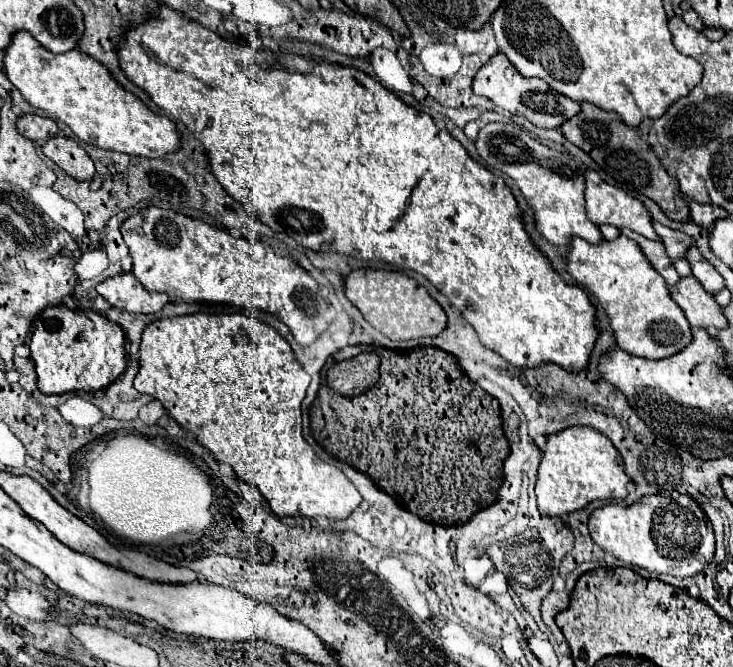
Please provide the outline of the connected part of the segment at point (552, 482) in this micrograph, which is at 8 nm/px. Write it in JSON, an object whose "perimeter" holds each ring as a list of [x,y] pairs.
{"perimeter":[[[571,426],[547,436],[543,458],[537,468],[537,506],[543,516],[563,516],[585,508],[593,500],[625,500],[627,474],[615,446],[593,428]]]}

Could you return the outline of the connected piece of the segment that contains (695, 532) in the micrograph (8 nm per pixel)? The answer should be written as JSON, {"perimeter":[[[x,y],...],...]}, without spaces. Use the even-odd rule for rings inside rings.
{"perimeter":[[[643,496],[631,506],[601,506],[589,516],[589,532],[605,552],[647,570],[655,578],[665,574],[675,578],[695,576],[711,562],[715,552],[711,522],[691,496],[679,496],[677,502],[663,496]]]}

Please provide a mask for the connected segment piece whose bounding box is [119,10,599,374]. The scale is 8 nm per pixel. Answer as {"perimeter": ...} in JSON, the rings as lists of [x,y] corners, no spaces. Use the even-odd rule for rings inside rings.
{"perimeter":[[[163,10],[159,26],[139,26],[139,30],[131,30],[131,34],[127,34],[125,46],[119,50],[119,60],[127,78],[143,88],[151,96],[151,100],[165,110],[165,114],[185,122],[189,128],[195,130],[205,150],[209,152],[211,170],[219,184],[273,232],[285,232],[311,250],[333,250],[361,260],[383,260],[399,268],[423,274],[443,296],[449,298],[453,306],[463,312],[463,318],[473,326],[481,344],[497,352],[501,358],[517,368],[539,368],[545,362],[555,362],[557,366],[575,374],[587,370],[591,352],[599,336],[595,306],[591,304],[589,296],[579,286],[567,284],[553,270],[549,258],[533,244],[523,226],[521,208],[505,180],[473,160],[461,146],[461,142],[455,140],[445,128],[439,128],[429,114],[407,106],[391,90],[387,90],[383,84],[357,68],[331,62],[311,62],[295,54],[277,54],[269,50],[257,52],[249,46],[221,38],[219,34],[203,28],[187,16],[179,18],[179,12],[171,14],[171,10]]]}

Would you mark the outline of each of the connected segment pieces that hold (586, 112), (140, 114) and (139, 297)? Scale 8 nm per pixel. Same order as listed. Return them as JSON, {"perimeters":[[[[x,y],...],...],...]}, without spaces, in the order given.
{"perimeters":[[[[583,102],[581,112],[575,118],[569,118],[561,126],[561,132],[569,142],[579,146],[605,172],[609,172],[609,176],[617,182],[619,188],[623,188],[625,192],[641,192],[643,196],[655,200],[671,220],[691,220],[689,204],[685,194],[679,190],[679,182],[671,174],[667,174],[653,148],[639,136],[635,128],[629,128],[619,118],[619,114],[601,110],[591,102]]],[[[17,32],[5,48],[3,62],[9,80],[29,104],[61,118],[87,144],[145,158],[161,158],[181,148],[175,122],[151,112],[133,92],[123,90],[101,62],[81,50],[53,54],[29,32]]],[[[133,272],[105,278],[103,282],[97,284],[97,292],[111,306],[137,314],[159,312],[169,302],[169,296],[163,292],[143,290],[143,284],[139,284]]]]}

